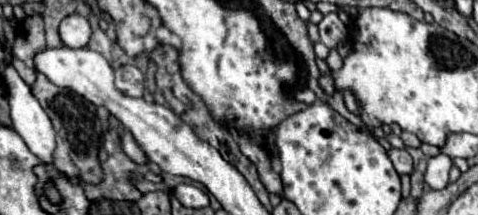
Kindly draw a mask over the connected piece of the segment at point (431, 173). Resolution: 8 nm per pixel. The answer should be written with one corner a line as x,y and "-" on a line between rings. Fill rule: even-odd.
438,154
428,158
428,170
424,172
424,182
434,188
440,190
448,184
448,172
452,168
452,160
446,154

